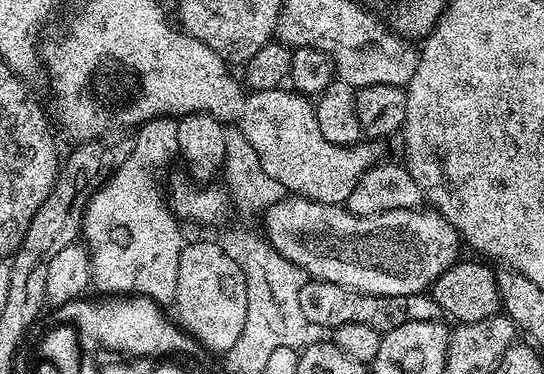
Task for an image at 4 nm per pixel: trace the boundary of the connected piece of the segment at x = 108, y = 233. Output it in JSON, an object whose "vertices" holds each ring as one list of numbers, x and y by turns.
{"vertices":[[172,117,153,118,152,121,145,123,136,131,138,142,137,147,133,150,133,155,114,172,113,175,108,175,107,181,100,188,92,191,91,197,86,201,81,220,80,237,87,243,87,249,91,255,91,282,94,287,98,286,101,289,100,293,105,296,140,296,142,298,151,298,158,304,172,303,177,297,177,281,179,280,179,256,181,255,181,247,183,239,181,239,181,230,178,219,175,217,172,209,161,199,159,191,153,187,153,169,156,168,157,162,169,162,178,153,177,149,177,124]]}

